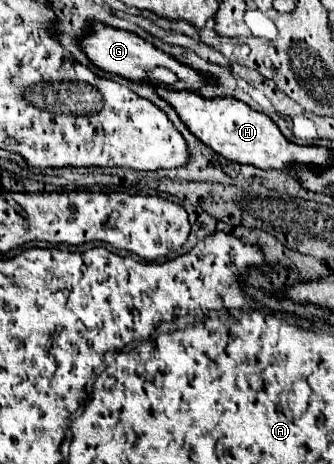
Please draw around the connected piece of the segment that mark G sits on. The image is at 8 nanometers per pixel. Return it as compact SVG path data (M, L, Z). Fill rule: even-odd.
M92 23L90 25L90 35L86 35L86 39L82 39L82 51L84 55L90 59L90 63L94 63L98 69L102 71L108 71L108 73L116 73L116 75L122 75L130 81L136 81L136 83L148 83L148 85L154 85L150 79L148 79L148 71L154 69L154 67L166 67L170 69L174 75L176 75L176 83L172 85L172 89L176 91L198 91L202 85L206 85L206 79L194 71L192 67L188 65L182 65L178 63L174 57L162 53L160 49L156 49L154 45L146 43L144 39L140 39L136 33L130 33L130 31L122 31L122 29L114 29L114 27L106 27L104 23Z

